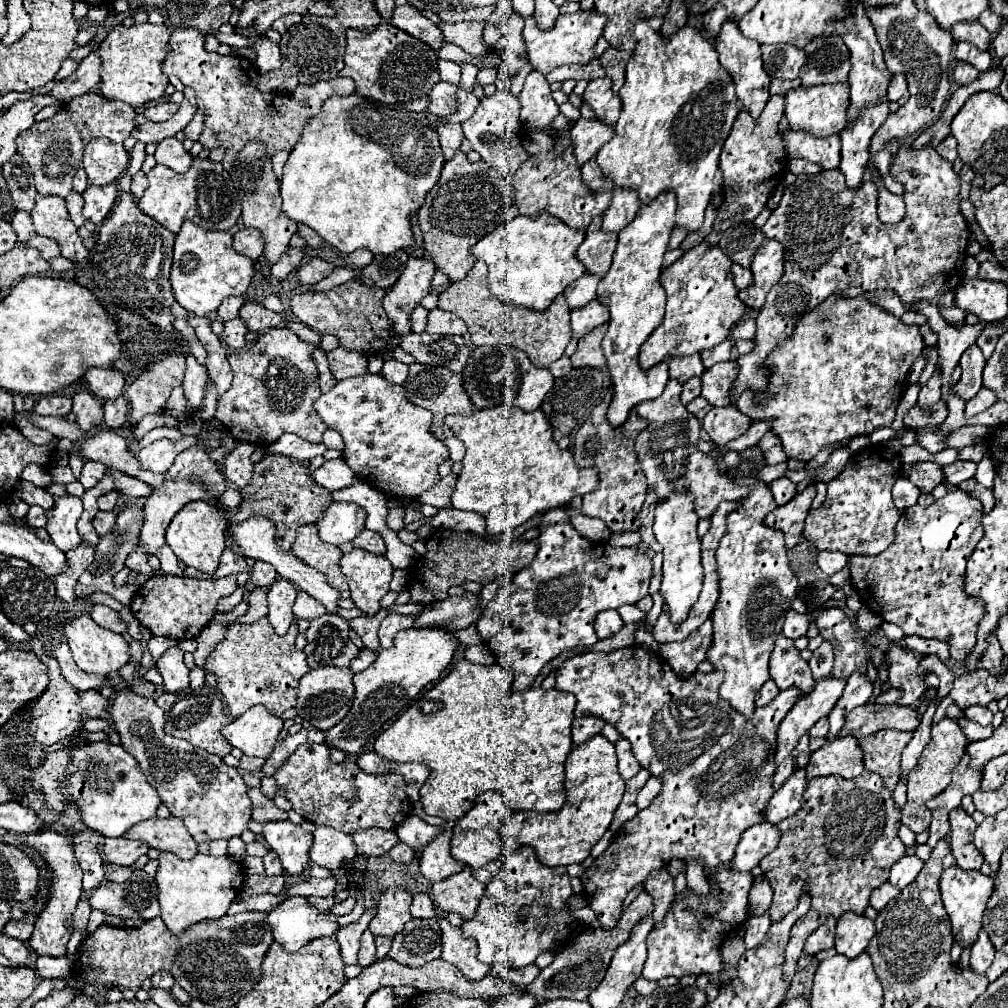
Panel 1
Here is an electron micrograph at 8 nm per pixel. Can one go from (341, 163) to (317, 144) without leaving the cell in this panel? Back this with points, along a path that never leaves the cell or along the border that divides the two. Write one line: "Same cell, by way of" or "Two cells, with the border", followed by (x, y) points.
Same cell, by way of (332, 147)

